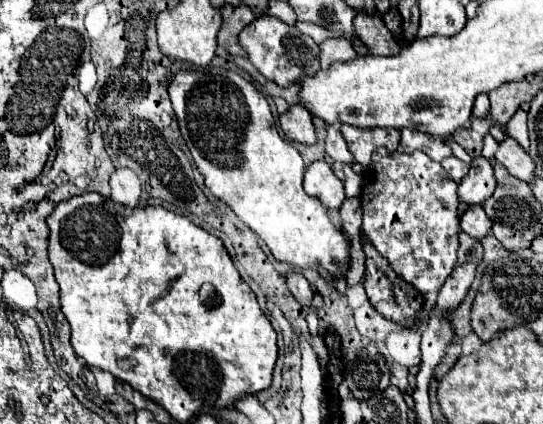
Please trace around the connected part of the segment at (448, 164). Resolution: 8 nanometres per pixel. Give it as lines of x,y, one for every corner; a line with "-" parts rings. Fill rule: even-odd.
456,156
444,158
444,160
442,160
442,168
450,174
450,178
452,178
454,182
460,182
460,180
468,174
468,170
470,170
470,166
464,164
462,160
458,160

